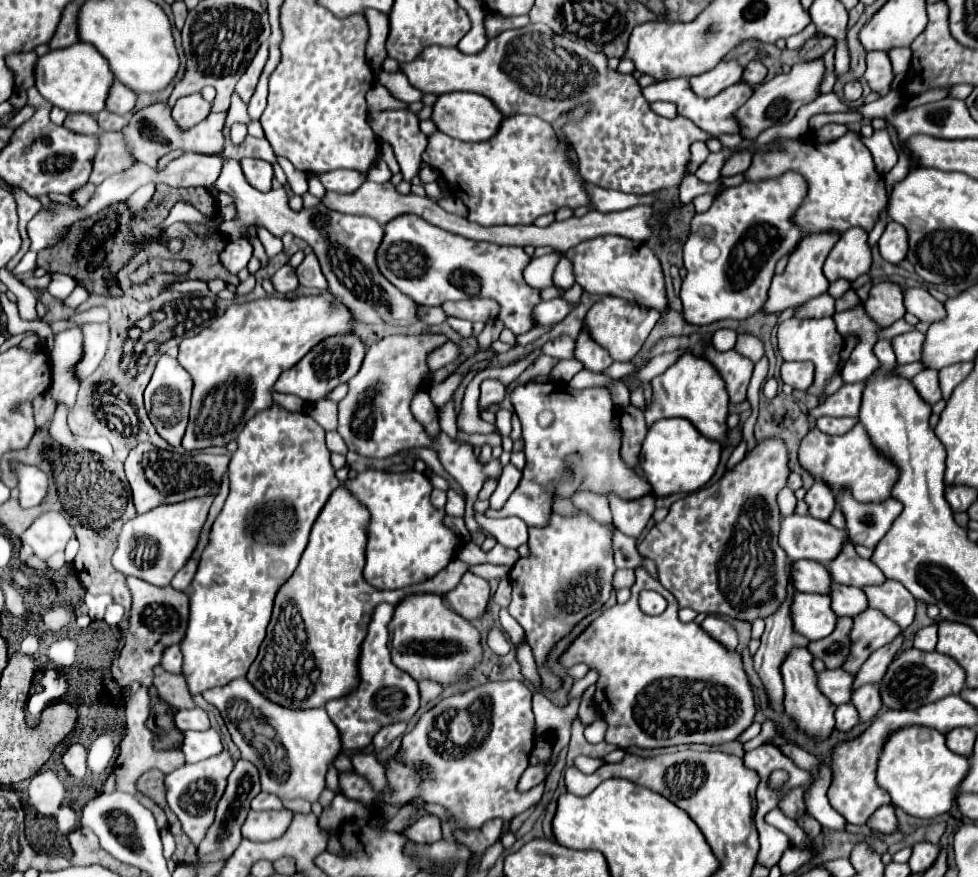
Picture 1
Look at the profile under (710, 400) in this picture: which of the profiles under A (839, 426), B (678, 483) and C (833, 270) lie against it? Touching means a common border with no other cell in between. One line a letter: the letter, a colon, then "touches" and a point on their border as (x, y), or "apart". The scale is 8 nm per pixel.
A: apart
B: touches (692, 425)
C: apart

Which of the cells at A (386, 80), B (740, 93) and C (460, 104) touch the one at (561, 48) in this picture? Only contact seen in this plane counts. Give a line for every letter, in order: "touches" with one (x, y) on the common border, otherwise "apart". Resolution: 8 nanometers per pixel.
A: touches (410, 83)
B: touches (698, 126)
C: touches (476, 93)

